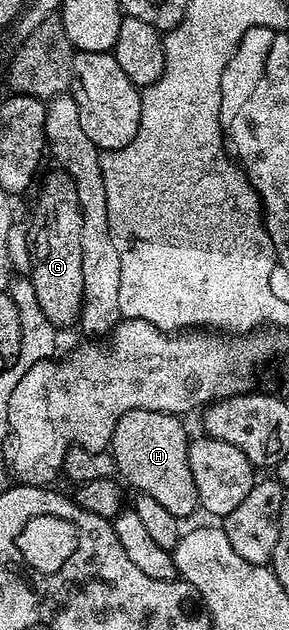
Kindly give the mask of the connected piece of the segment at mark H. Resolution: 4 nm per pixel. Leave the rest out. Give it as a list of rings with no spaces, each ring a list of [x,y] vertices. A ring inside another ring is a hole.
[[[130,411],[115,426],[109,448],[116,472],[139,487],[135,489],[142,494],[169,509],[180,521],[186,520],[186,515],[193,514],[199,507],[197,481],[193,481],[193,469],[189,469],[189,434],[182,421],[179,415],[167,415],[163,411]]]

